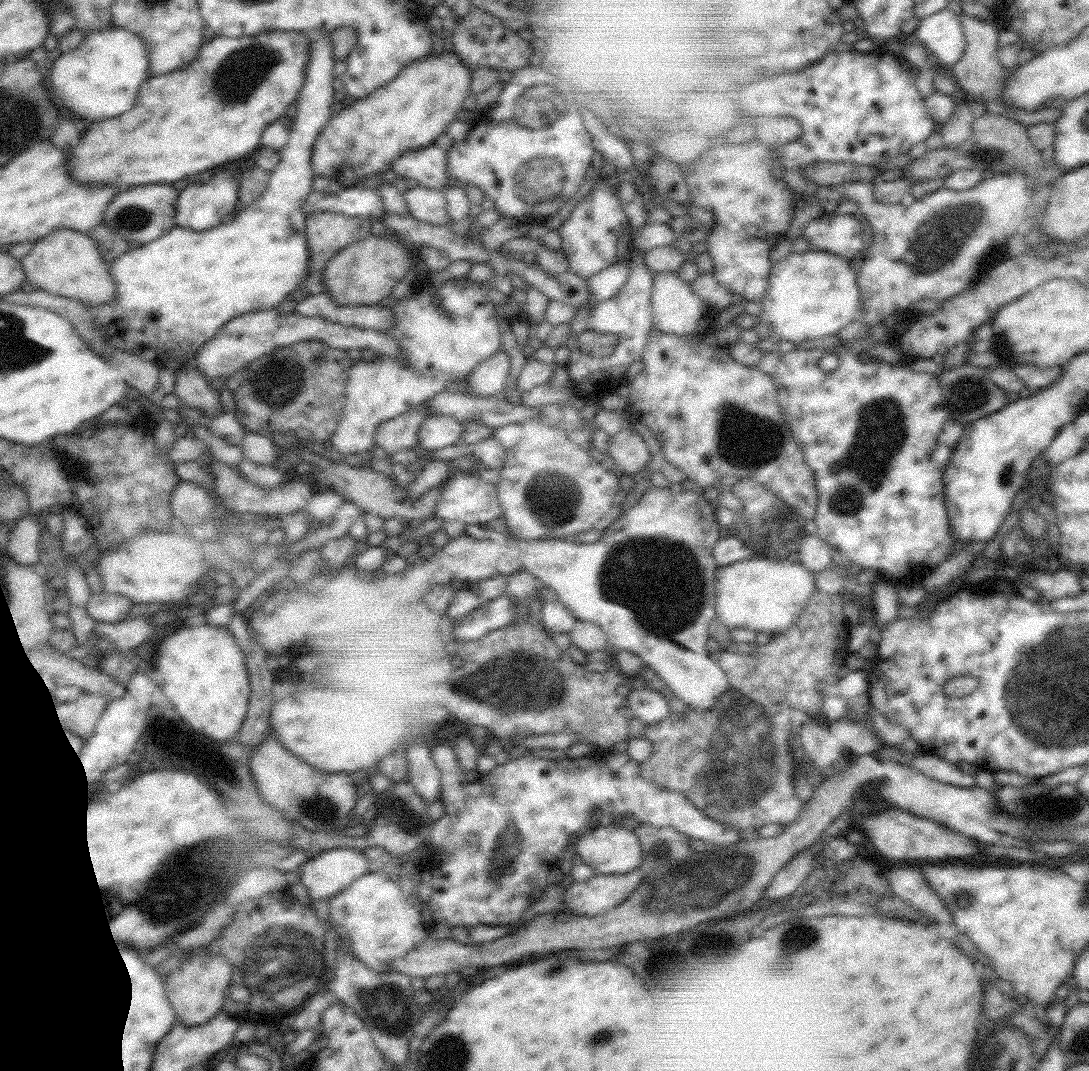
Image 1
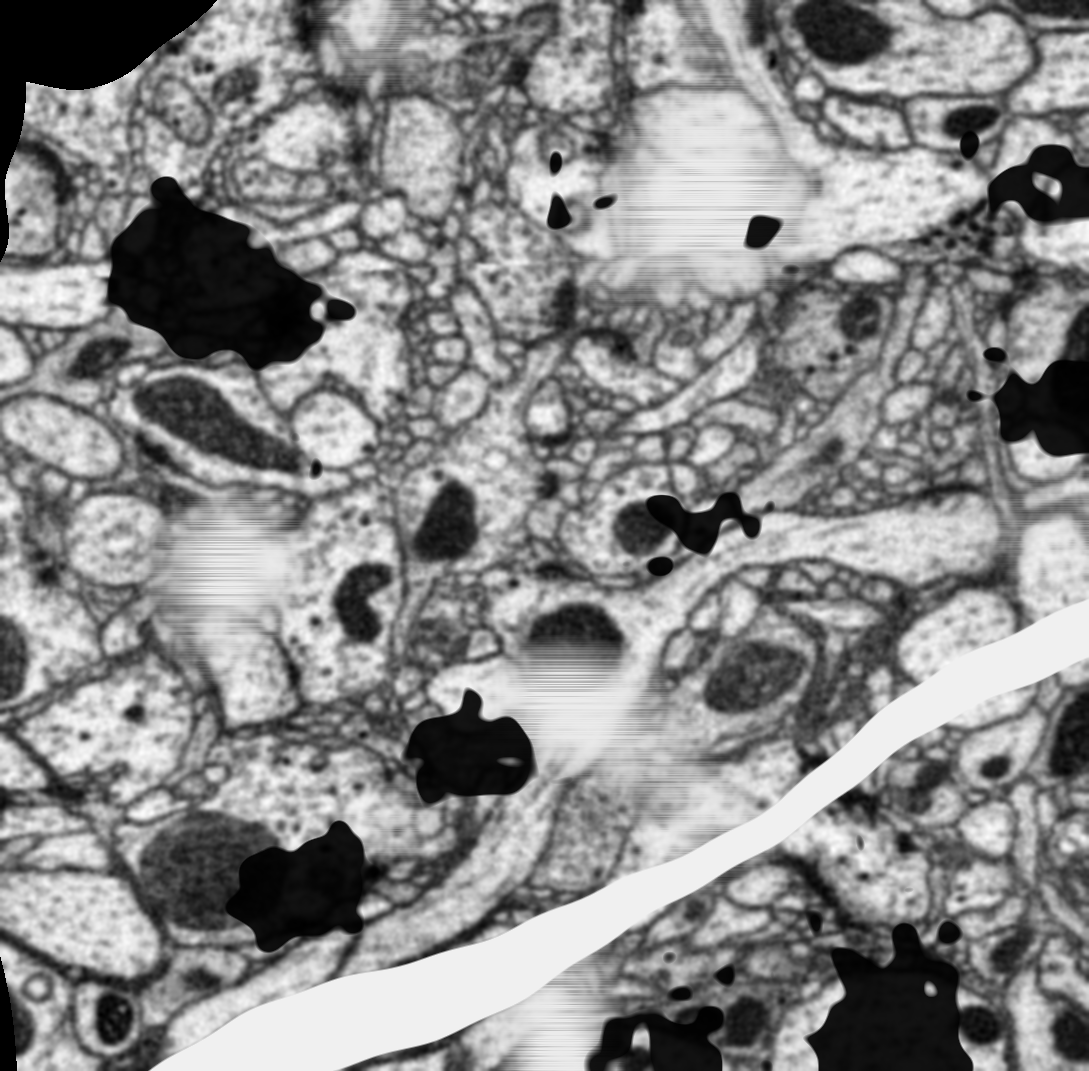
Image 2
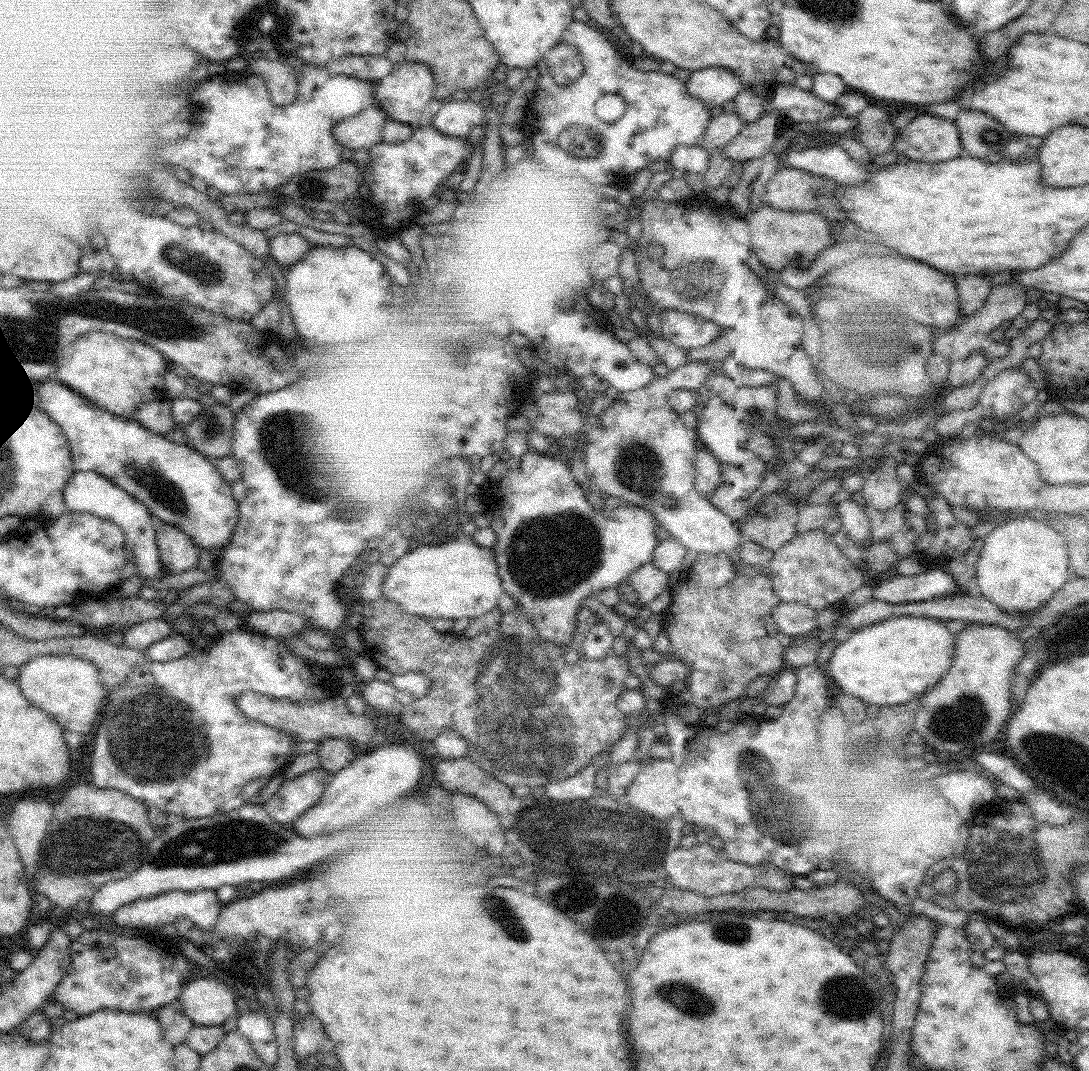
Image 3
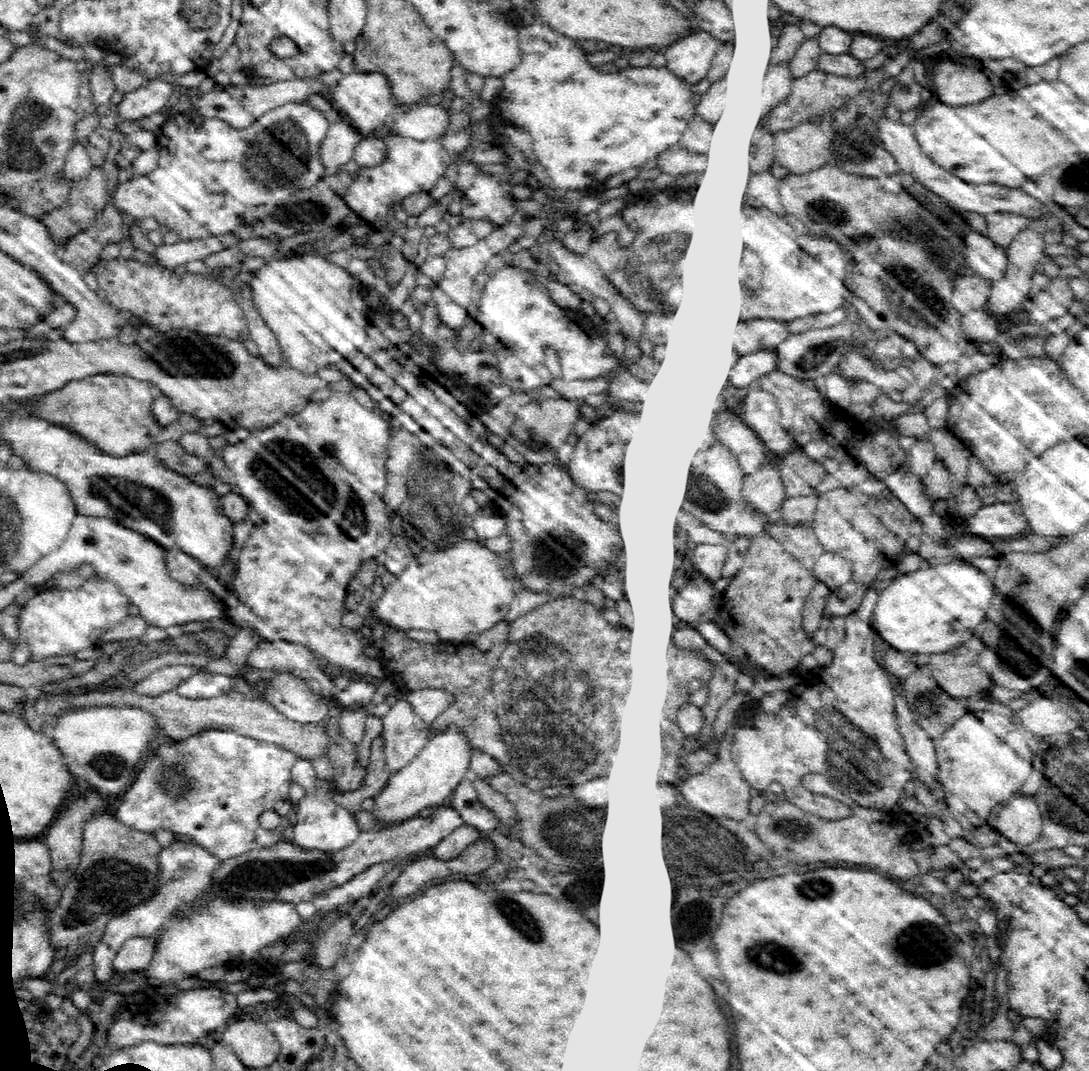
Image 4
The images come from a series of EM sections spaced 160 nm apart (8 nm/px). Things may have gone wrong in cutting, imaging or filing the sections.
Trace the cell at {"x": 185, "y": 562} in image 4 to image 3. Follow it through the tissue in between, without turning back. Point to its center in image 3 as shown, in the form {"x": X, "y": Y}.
{"x": 176, "y": 554}

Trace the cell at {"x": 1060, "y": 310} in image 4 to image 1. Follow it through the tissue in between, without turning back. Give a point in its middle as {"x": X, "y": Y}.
{"x": 193, "y": 507}

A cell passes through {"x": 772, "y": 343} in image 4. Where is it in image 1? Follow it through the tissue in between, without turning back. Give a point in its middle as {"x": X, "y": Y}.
{"x": 488, "y": 380}

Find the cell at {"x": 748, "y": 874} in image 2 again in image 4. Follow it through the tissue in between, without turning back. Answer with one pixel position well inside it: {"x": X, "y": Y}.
{"x": 722, "y": 792}

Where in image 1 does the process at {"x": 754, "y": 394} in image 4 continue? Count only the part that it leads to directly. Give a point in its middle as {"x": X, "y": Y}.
{"x": 466, "y": 498}

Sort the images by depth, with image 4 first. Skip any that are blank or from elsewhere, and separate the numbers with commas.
4, 3, 1, 2

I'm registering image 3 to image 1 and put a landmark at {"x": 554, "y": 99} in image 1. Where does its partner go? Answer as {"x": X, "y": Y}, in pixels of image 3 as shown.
{"x": 558, "y": 61}

